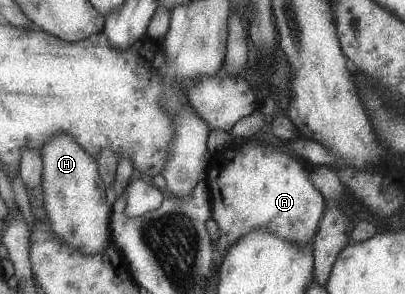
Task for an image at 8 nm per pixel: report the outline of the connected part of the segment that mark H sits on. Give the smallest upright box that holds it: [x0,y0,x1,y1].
[41,134,111,254]

